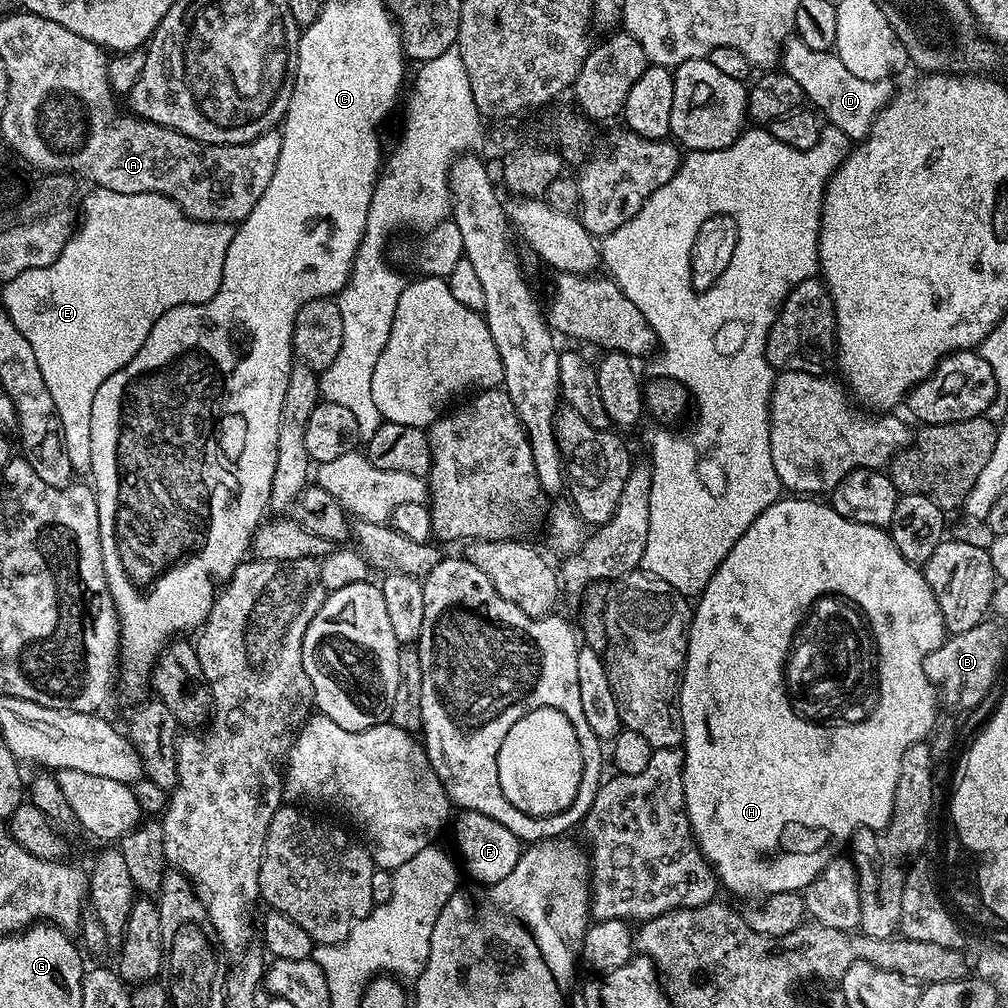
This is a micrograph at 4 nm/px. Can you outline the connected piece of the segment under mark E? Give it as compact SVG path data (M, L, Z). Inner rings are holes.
M93 187L92 193L84 200L84 220L79 221L78 227L73 231L72 237L66 242L62 254L45 268L38 270L26 270L18 274L18 278L7 281L3 285L4 300L3 308L10 314L14 326L22 330L22 338L34 346L34 358L38 358L38 366L42 366L42 378L46 382L46 387L50 390L50 395L54 398L54 406L58 406L58 414L62 422L62 434L64 435L64 445L66 454L70 454L70 466L73 473L91 473L92 463L90 462L90 409L94 407L94 394L98 394L98 386L110 378L110 374L118 374L138 350L142 350L142 342L150 334L154 322L166 314L174 306L183 304L201 304L210 298L220 289L220 283L224 277L224 267L226 266L226 250L230 250L230 238L234 228L230 224L211 224L201 220L191 220L180 207L170 198L160 196L156 192L143 192L142 194L118 194L109 188Z

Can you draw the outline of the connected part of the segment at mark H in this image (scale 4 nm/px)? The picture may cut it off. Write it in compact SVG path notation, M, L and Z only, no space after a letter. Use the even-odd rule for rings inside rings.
M787 498L775 500L770 506L766 506L766 510L762 510L762 514L758 514L758 518L754 518L754 522L750 522L746 534L742 534L742 538L738 538L738 542L734 542L730 554L726 554L726 558L716 568L716 573L712 575L710 582L704 587L703 592L700 593L698 599L695 601L692 625L688 627L688 653L684 659L684 670L680 677L680 694L678 697L680 721L684 727L684 738L682 741L682 751L684 753L682 786L684 787L684 797L686 798L686 814L688 815L688 821L692 827L696 844L700 848L700 853L702 853L703 856L708 859L709 864L712 865L712 868L716 872L717 881L719 881L723 887L725 884L736 896L756 896L752 898L773 896L779 892L800 892L805 889L808 884L818 878L820 872L831 860L841 855L842 850L840 850L840 847L842 847L843 844L845 847L845 845L851 841L852 836L857 830L860 828L879 830L886 827L886 825L892 821L894 790L898 786L900 768L904 764L906 750L910 750L910 746L921 743L921 741L925 739L924 735L936 724L938 693L926 678L926 674L924 673L924 660L931 652L938 650L938 646L942 646L946 639L946 629L942 618L942 611L939 609L938 602L935 601L935 596L927 584L927 579L924 577L923 571L906 558L902 558L898 546L894 546L891 535L889 535L885 529L866 526L862 522L850 522L850 518L842 518L842 514L835 512L831 503L824 502L824 504L819 504L819 502L816 501L819 499L816 498L788 499L792 500L787 500ZM764 648L796 649L789 654L788 665L776 665L768 664L768 652Z

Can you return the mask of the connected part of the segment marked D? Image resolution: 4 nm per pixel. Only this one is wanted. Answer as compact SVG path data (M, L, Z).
M799 38L787 41L782 53L782 71L790 74L790 78L794 78L798 86L802 86L805 101L831 127L842 130L849 142L862 142L867 138L880 111L892 101L894 95L892 80L866 82L866 78L850 74L850 70L846 70L846 66L842 66L842 62L836 57L835 51L810 50L810 46L806 46L806 42Z

